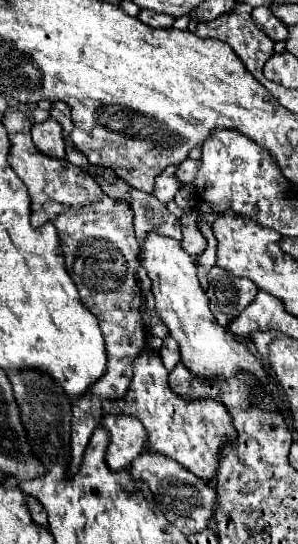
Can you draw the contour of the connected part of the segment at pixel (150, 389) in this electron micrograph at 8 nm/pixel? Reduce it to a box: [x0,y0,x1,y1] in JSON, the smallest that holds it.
[103,349,237,483]

